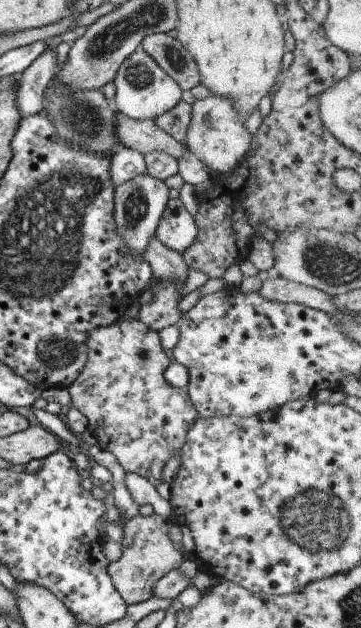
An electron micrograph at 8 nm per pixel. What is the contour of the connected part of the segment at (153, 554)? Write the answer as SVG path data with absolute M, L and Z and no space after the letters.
M153 513L148 517L137 514L125 519L121 523L121 530L123 537L119 544L122 545L122 553L117 561L108 564L107 574L122 599L127 605L131 605L151 597L153 584L170 570L176 569L183 562L184 555L182 548L175 548L175 544L169 540L169 519L159 514Z

